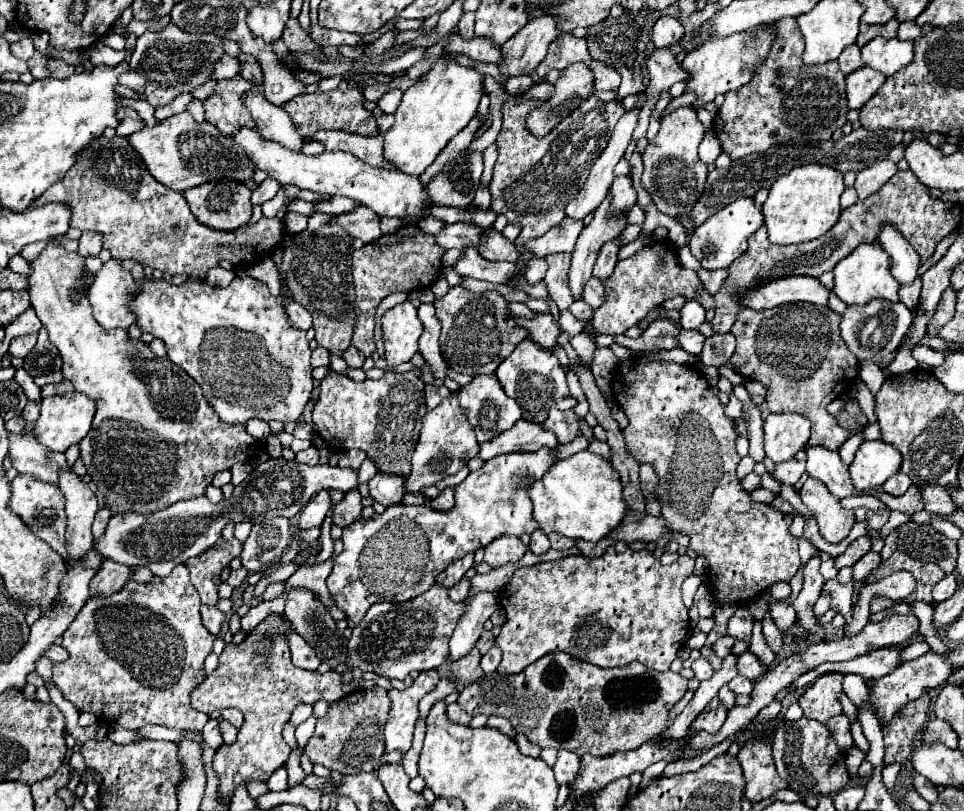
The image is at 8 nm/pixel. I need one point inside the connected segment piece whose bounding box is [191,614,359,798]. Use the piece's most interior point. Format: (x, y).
(256, 676)

